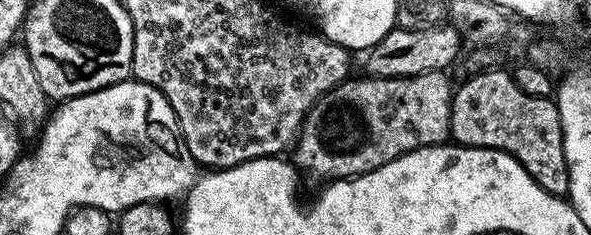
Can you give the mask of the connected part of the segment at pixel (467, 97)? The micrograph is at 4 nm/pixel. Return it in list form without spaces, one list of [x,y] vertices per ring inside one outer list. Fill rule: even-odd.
[[[507,69],[484,70],[455,87],[450,112],[450,138],[462,146],[506,152],[514,156],[514,160],[518,160],[518,164],[522,164],[528,175],[548,194],[567,195],[570,172],[555,101],[526,96]]]

